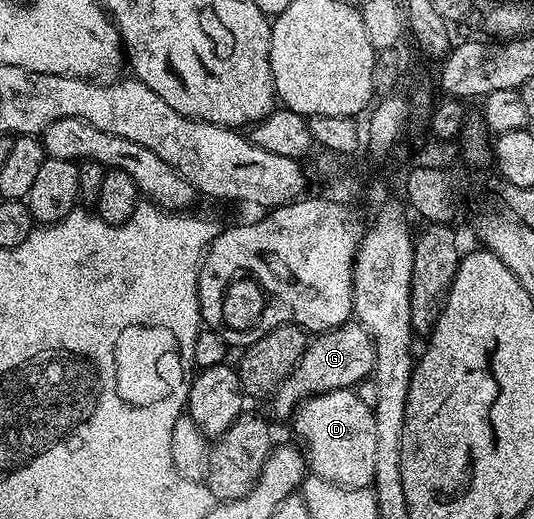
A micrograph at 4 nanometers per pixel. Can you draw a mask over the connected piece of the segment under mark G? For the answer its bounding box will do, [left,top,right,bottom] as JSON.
[271,320,376,420]

